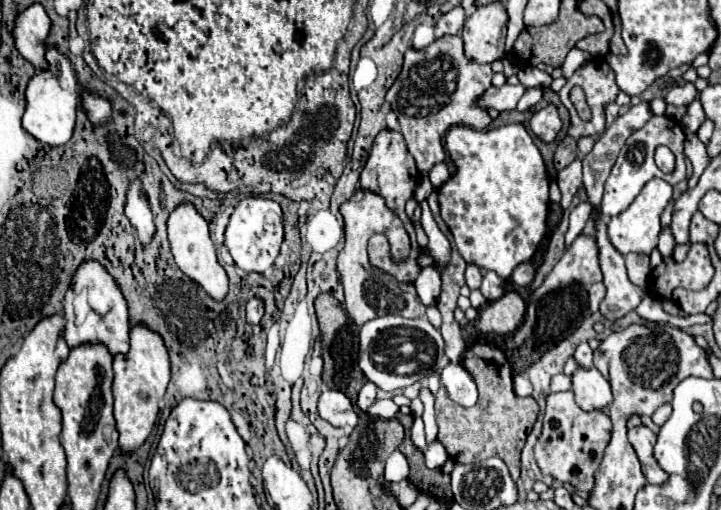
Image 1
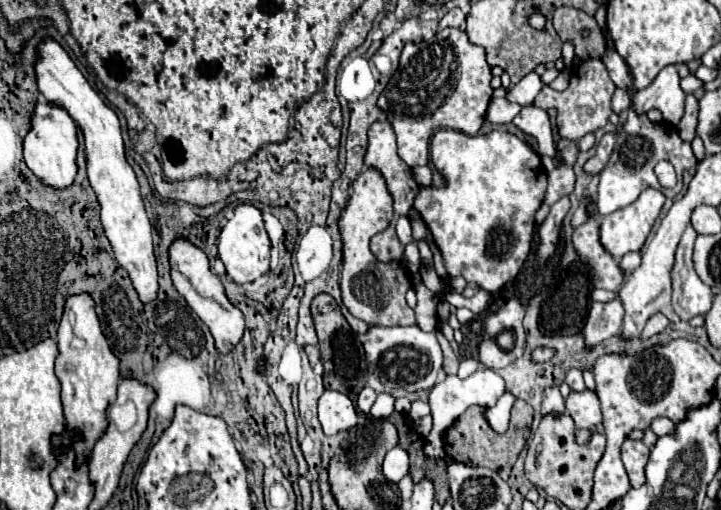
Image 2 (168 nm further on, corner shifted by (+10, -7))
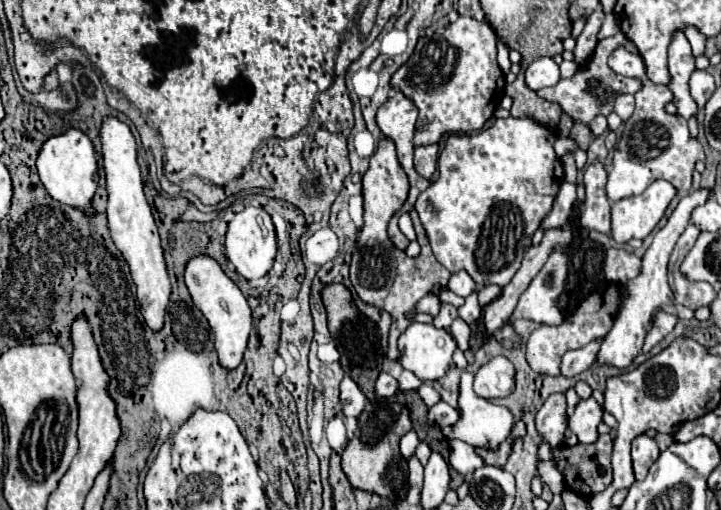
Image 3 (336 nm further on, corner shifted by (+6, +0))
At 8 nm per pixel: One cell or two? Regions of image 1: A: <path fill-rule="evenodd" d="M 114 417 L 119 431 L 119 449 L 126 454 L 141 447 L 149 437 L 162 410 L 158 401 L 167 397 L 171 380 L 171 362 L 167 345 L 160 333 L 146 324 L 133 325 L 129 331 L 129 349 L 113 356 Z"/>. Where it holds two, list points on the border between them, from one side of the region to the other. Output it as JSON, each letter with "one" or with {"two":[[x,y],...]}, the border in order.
{"A":"one"}

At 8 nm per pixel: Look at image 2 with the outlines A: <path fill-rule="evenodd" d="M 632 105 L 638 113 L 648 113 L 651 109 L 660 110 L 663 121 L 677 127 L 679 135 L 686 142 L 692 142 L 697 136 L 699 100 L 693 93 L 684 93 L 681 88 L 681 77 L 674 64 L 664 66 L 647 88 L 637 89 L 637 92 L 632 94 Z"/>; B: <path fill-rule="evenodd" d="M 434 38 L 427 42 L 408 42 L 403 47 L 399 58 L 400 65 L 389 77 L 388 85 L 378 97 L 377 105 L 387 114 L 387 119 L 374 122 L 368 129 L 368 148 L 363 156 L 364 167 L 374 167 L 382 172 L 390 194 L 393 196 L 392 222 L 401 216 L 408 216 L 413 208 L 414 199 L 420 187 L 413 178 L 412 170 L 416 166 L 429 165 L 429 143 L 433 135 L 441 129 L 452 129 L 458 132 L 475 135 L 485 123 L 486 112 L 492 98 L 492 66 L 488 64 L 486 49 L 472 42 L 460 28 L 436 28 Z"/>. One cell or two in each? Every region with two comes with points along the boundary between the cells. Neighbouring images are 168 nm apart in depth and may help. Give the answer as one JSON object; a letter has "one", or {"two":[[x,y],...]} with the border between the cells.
{"A":{"two":[[687,94],[684,97],[684,113],[677,126]]},"B":{"two":[[386,119],[392,125],[396,136],[396,152],[413,168]]}}

